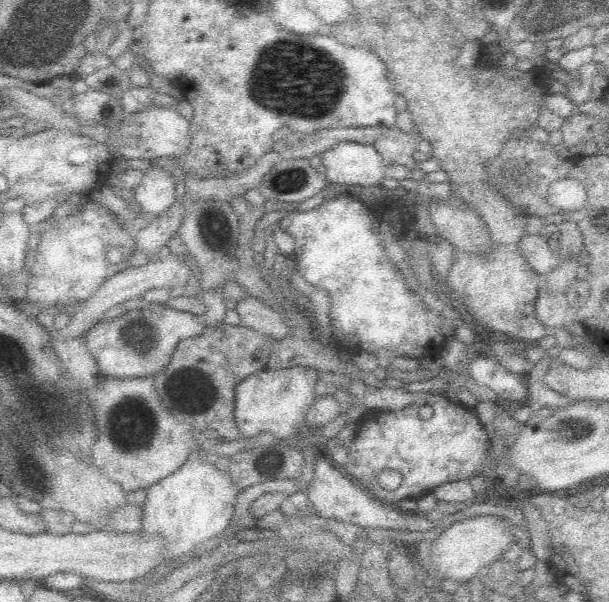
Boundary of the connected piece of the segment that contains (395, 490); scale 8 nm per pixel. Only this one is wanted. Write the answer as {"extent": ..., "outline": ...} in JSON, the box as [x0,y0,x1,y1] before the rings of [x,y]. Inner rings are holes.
{"extent":[343,392,495,505],"outline":[[[420,392],[417,397],[420,399],[399,411],[379,410],[365,417],[352,413],[357,429],[343,462],[344,473],[365,493],[383,503],[395,505],[408,498],[418,499],[448,481],[469,480],[480,475],[481,465],[495,449],[488,427],[479,420],[475,407],[441,393]],[[420,405],[433,408],[431,419],[423,421],[417,417]],[[383,469],[401,471],[402,482],[393,487],[380,485],[378,480]]]}

